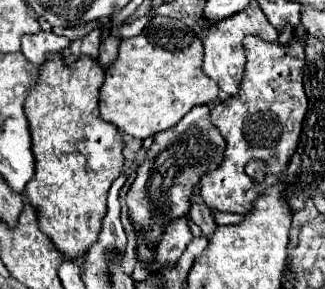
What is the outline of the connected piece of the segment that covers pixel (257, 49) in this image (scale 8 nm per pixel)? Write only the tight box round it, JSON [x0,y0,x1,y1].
[200,37,308,215]

